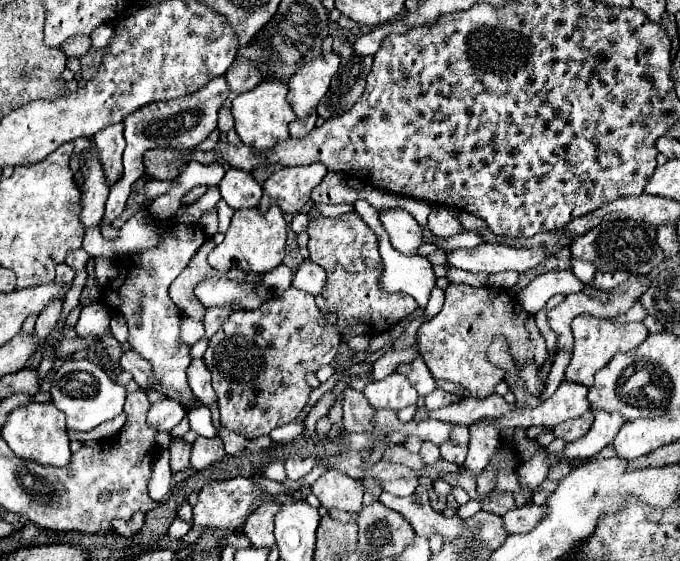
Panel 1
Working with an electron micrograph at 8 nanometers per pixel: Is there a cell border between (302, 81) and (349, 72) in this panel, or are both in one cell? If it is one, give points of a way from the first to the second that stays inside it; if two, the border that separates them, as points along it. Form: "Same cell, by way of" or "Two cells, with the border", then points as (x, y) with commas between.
Two cells, with the border (316, 112), (319, 102), (329, 91), (333, 76), (336, 75), (337, 70), (340, 68), (340, 56), (337, 53)

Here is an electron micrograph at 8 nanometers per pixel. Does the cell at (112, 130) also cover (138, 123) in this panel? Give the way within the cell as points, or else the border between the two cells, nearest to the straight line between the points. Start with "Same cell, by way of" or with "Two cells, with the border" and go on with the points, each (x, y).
Two cells, with the border (110, 185), (116, 184), (124, 174), (122, 157), (126, 148), (126, 140), (124, 137), (123, 123)

